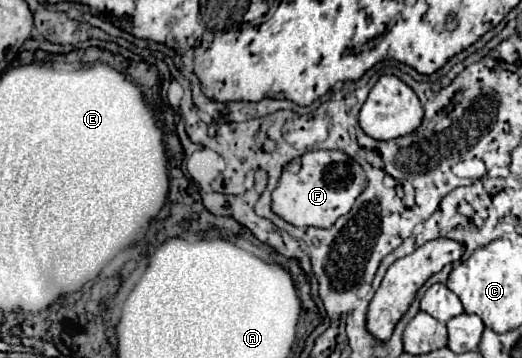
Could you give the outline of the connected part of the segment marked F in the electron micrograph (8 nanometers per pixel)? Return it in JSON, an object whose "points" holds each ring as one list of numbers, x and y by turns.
{"points":[[310,151,290,161,272,193,272,211,294,227,332,227,366,189,362,167,344,151]]}

